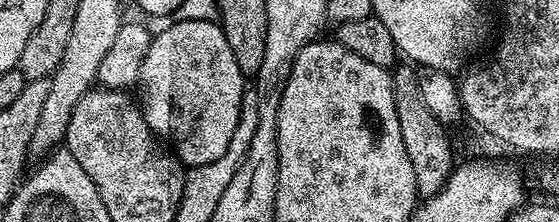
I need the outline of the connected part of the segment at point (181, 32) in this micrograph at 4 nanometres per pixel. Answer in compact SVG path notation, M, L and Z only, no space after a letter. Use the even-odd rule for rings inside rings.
M185 18L173 21L166 32L153 37L150 48L146 52L146 60L142 60L139 105L144 112L148 126L157 138L170 144L177 158L185 167L191 168L210 164L210 160L218 160L226 148L230 148L230 140L234 136L234 128L238 126L242 100L246 93L246 75L238 68L238 60L234 60L234 52L222 28L207 18Z

